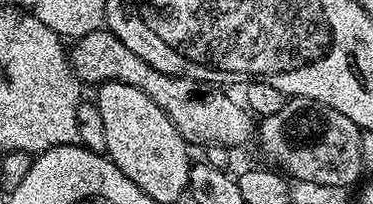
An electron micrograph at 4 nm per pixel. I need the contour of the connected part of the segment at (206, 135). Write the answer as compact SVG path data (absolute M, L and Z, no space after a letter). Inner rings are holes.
M102 27L91 31L91 35L78 37L72 45L68 50L69 64L78 81L90 81L90 86L93 87L102 85L105 81L118 81L131 87L139 87L139 91L143 91L147 99L151 99L165 112L167 119L171 119L171 123L187 143L194 146L245 145L254 138L255 121L248 109L238 102L237 106L227 94L196 81L196 76L172 77L163 71L155 71L151 63L139 59L139 55L135 55L135 51L127 48L108 28Z

